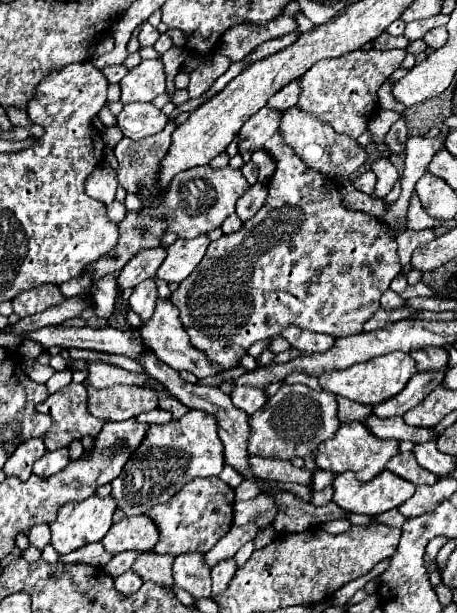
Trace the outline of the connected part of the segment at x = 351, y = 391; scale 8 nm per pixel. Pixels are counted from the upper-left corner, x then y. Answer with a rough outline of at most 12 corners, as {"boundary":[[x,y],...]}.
{"boundary":[[403,351],[325,371],[325,391],[363,405],[401,393],[415,373]]}

